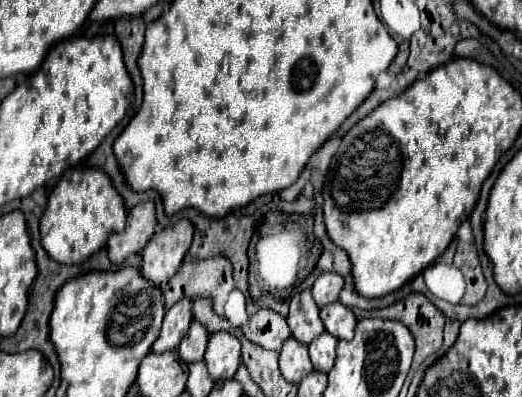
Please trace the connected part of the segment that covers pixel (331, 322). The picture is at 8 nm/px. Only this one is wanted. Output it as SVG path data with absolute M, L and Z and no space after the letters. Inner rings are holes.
M340 301L326 305L320 309L320 317L324 321L324 327L328 333L332 333L336 339L350 341L354 337L354 327L356 327L356 317L354 313L342 305Z

